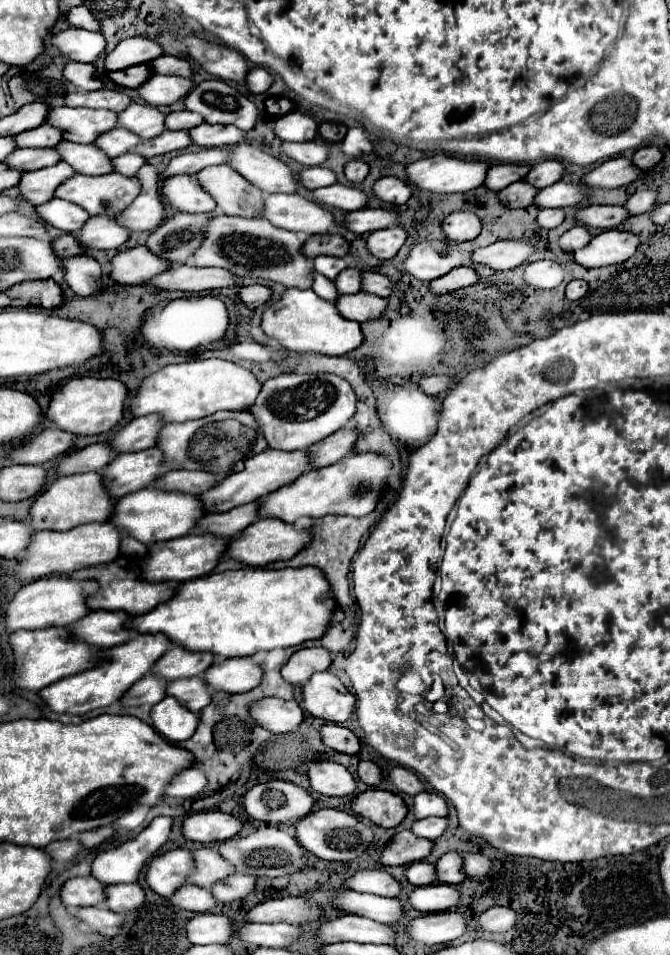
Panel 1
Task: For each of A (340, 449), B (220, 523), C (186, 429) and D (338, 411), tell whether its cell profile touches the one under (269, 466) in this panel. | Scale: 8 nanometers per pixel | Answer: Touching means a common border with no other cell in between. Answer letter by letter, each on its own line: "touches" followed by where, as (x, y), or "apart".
A: touches (311, 458)
B: touches (235, 507)
C: touches (245, 461)
D: touches (287, 450)

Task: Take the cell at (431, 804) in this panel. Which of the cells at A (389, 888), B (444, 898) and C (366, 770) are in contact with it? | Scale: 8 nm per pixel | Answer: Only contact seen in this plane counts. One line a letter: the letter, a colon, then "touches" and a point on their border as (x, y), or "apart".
A: apart
B: apart
C: apart

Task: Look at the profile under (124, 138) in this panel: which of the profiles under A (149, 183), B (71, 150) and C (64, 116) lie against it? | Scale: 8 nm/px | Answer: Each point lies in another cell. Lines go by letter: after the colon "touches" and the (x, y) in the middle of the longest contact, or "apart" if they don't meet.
A: apart
B: touches (102, 150)
C: touches (105, 132)

